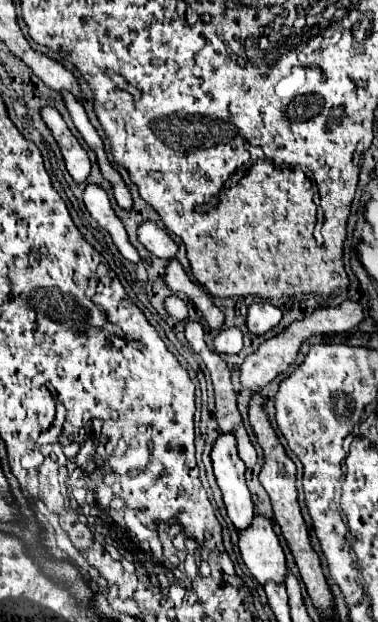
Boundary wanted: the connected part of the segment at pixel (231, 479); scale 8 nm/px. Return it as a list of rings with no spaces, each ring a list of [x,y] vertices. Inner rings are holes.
[[[219,432],[211,450],[211,462],[217,484],[223,492],[227,516],[237,530],[245,530],[245,526],[249,526],[249,518],[255,514],[255,508],[245,484],[247,466],[237,454],[237,442],[231,432]]]

